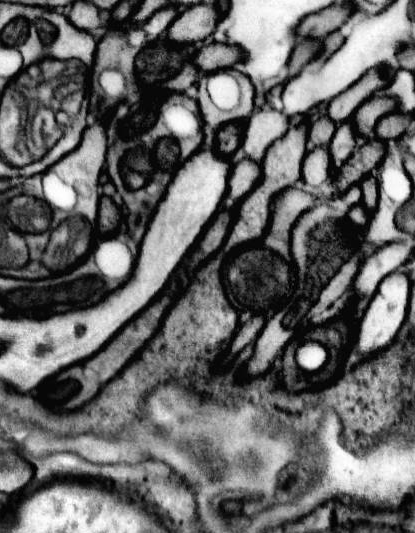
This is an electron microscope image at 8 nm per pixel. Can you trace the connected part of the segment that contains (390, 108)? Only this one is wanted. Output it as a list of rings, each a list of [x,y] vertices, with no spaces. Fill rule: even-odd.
[[[371,96],[351,116],[355,134],[357,136],[363,136],[363,138],[369,138],[371,132],[375,130],[375,124],[379,122],[379,118],[383,118],[389,112],[395,112],[395,100],[391,100],[387,96],[383,96],[383,98]]]

